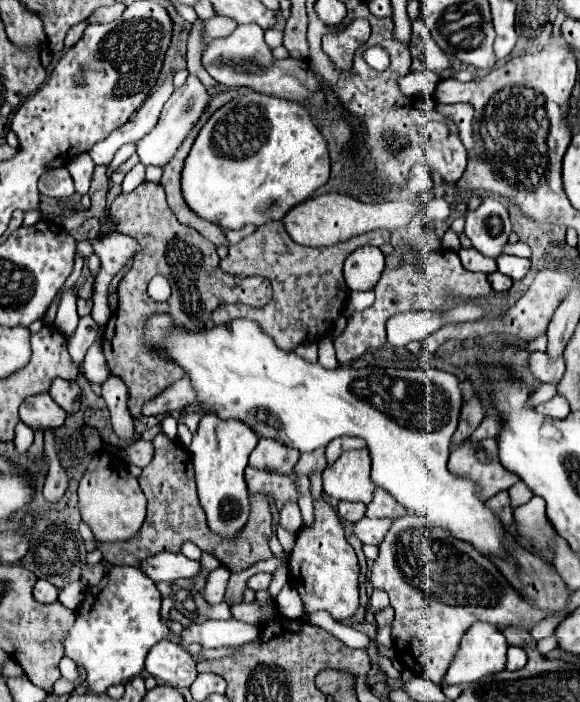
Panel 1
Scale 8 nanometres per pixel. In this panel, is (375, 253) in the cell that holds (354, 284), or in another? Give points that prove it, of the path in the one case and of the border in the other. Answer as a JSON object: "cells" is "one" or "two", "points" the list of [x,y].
{"cells":"one","points":[[364,268]]}

